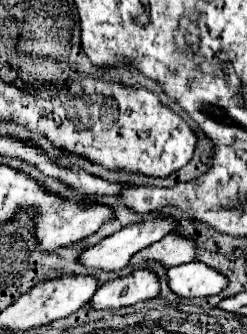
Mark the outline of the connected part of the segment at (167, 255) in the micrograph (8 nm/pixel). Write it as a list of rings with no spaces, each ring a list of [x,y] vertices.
[[[172,232],[168,236],[164,236],[160,242],[144,248],[142,252],[138,252],[130,264],[138,264],[144,260],[154,260],[154,262],[162,262],[164,266],[180,266],[180,264],[188,264],[192,260],[196,260],[196,244],[192,244],[192,240],[188,240],[186,236],[180,236],[178,232]]]

